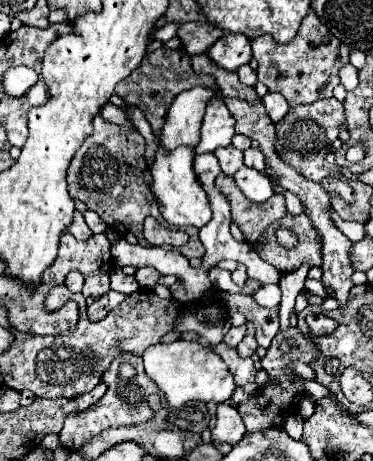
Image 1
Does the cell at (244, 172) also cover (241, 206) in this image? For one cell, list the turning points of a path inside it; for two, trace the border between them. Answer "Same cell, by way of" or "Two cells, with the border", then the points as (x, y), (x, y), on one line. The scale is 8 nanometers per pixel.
Two cells, with the border (233, 177), (234, 182), (244, 193), (244, 196), (252, 202), (265, 202), (274, 194)

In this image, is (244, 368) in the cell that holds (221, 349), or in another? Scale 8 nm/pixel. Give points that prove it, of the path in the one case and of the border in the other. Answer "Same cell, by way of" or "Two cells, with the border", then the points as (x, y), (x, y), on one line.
Same cell, by way of (233, 360)

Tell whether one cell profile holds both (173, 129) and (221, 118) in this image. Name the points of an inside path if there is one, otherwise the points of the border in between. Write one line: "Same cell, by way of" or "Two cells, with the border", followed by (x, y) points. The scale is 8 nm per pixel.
Two cells, with the border (195, 147), (198, 145), (199, 142), (199, 131), (202, 125), (202, 120), (205, 114), (207, 103), (213, 97), (223, 98)

